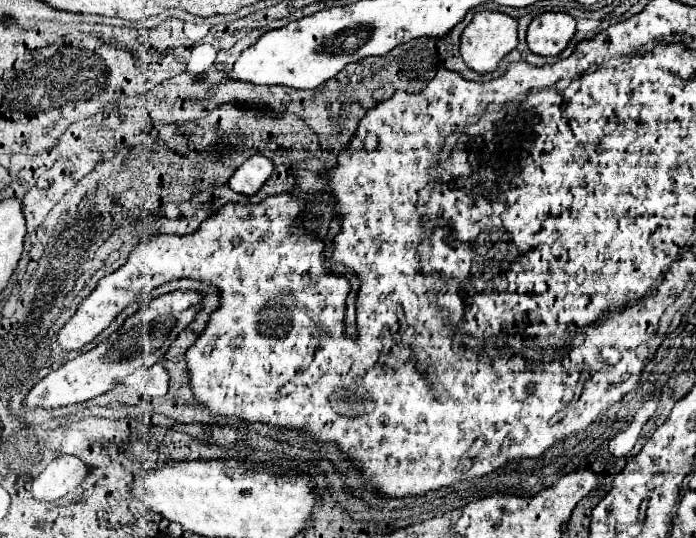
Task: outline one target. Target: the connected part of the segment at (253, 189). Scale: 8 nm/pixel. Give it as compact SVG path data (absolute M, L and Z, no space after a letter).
M254 154L232 174L228 186L238 194L250 196L260 190L260 186L270 178L272 172L274 172L274 164L266 156Z

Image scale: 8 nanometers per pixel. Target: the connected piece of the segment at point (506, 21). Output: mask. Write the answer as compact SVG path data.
M480 10L472 16L470 24L462 30L462 36L460 36L460 54L464 58L464 62L478 74L486 74L486 72L492 72L498 62L510 52L516 48L518 44L518 34L516 34L516 28L518 28L518 22L508 16L508 14L502 14L502 12L494 12L494 10Z

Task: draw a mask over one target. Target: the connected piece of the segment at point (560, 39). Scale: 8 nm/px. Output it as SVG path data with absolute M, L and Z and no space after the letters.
M566 12L536 14L528 26L526 40L534 54L556 56L560 54L576 32L576 22Z

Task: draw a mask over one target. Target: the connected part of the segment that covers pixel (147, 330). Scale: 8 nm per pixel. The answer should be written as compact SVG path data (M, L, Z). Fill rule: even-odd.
M194 290L170 292L148 302L146 308L140 308L138 312L134 312L116 332L112 332L96 348L76 356L74 360L66 362L64 366L60 366L58 370L42 378L26 394L22 402L24 408L52 410L60 406L80 404L100 394L106 394L116 384L120 384L126 376L130 376L134 370L156 364L166 354L170 344L176 340L176 336L194 320L194 314L198 312L198 308L200 308L200 296Z

